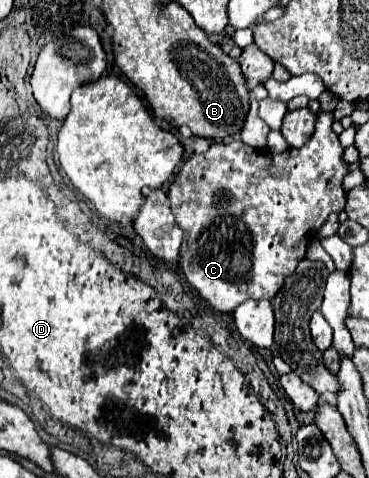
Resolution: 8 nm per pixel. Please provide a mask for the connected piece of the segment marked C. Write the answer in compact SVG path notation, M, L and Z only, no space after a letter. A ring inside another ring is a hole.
M318 112L316 118L316 126L314 126L314 134L312 138L302 146L302 148L288 148L282 154L270 154L270 152L262 152L262 150L254 150L252 146L246 146L240 140L234 140L230 144L212 144L206 152L202 154L192 154L184 166L178 170L178 174L174 176L172 184L168 186L168 198L170 198L170 206L172 212L178 220L178 226L184 232L184 240L182 240L182 258L180 258L180 268L186 276L186 280L190 282L190 286L216 310L216 312L232 312L238 304L242 304L244 300L250 298L266 298L272 300L274 294L282 288L284 278L294 274L296 264L306 256L306 242L310 242L312 236L318 234L320 226L324 224L324 220L328 218L330 212L342 212L346 206L346 192L342 190L342 178L348 174L348 166L342 162L342 152L344 148L340 146L338 136L332 130L332 116L330 112Z

